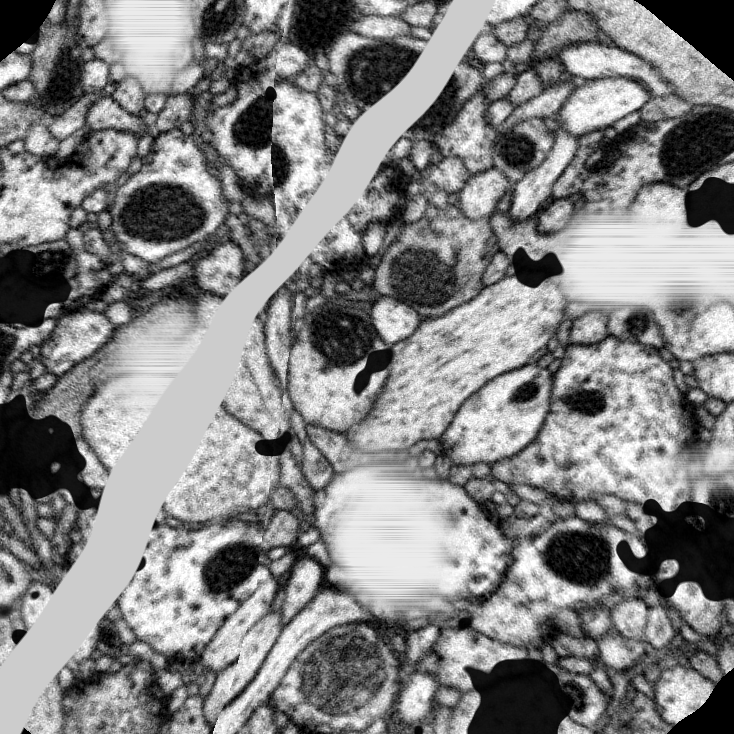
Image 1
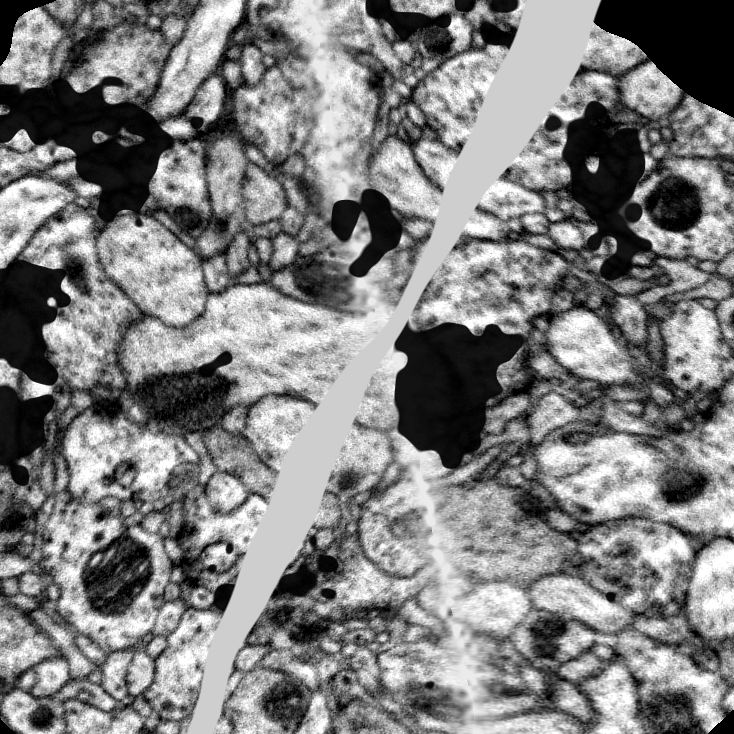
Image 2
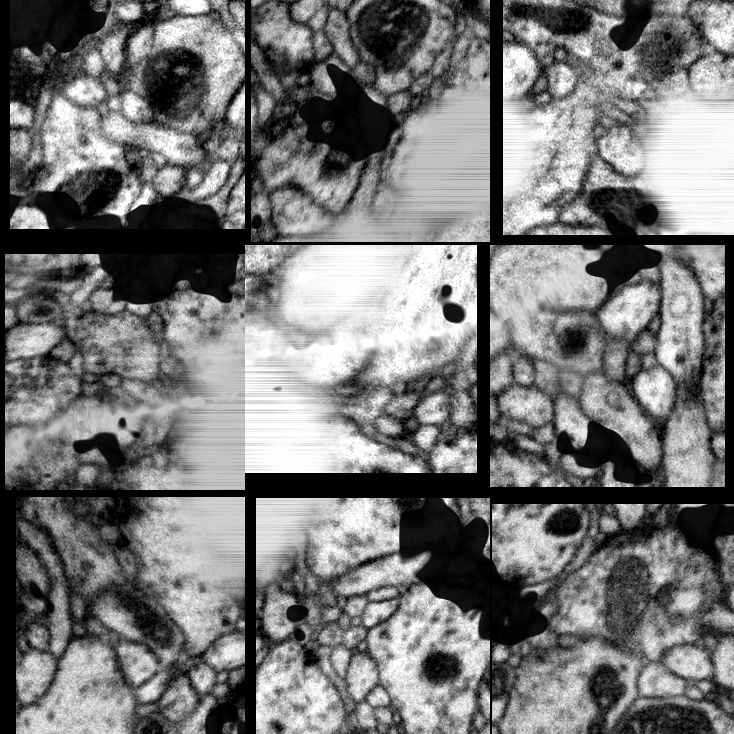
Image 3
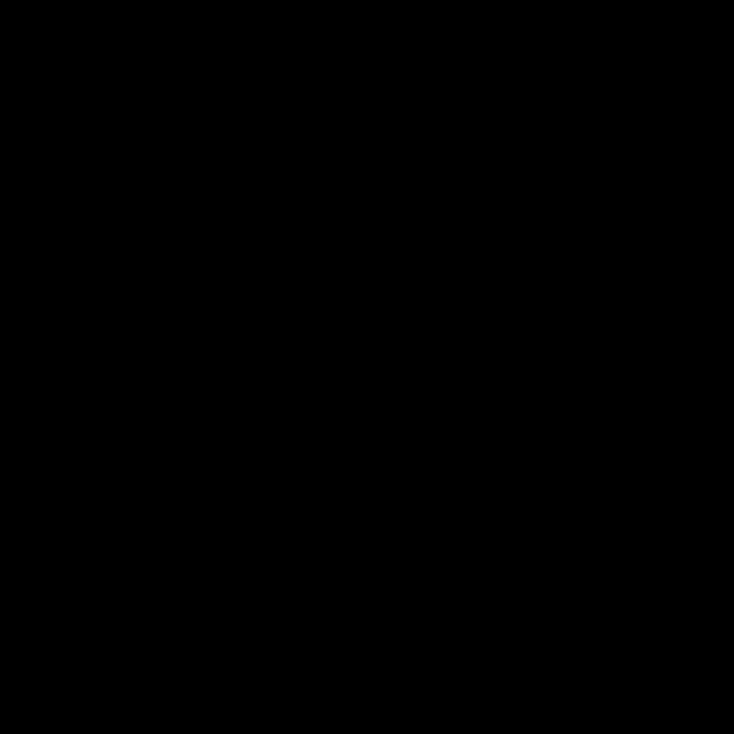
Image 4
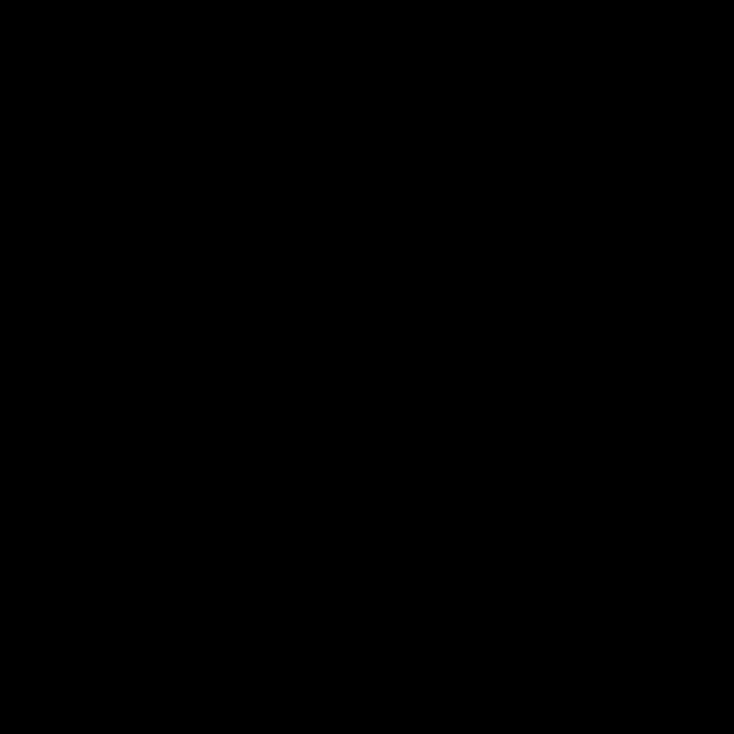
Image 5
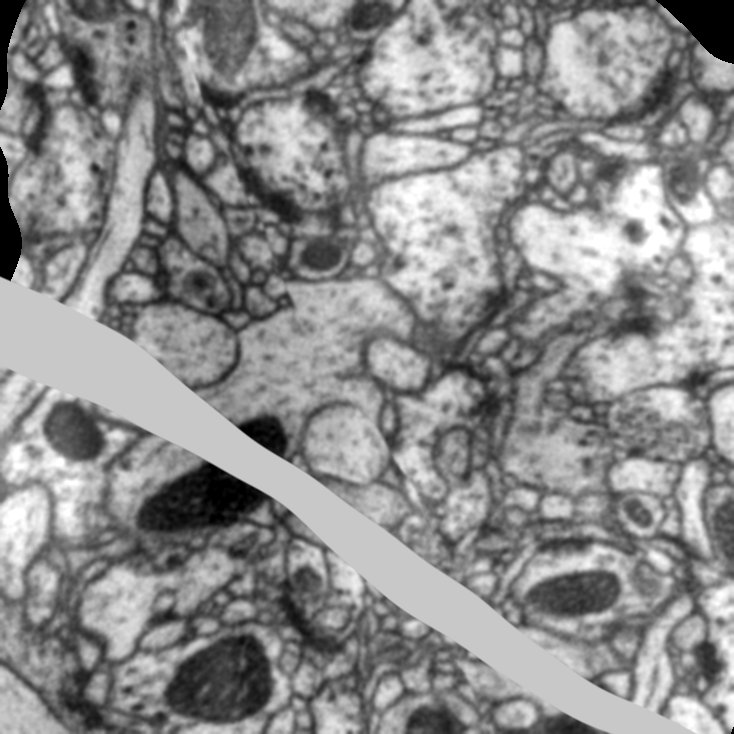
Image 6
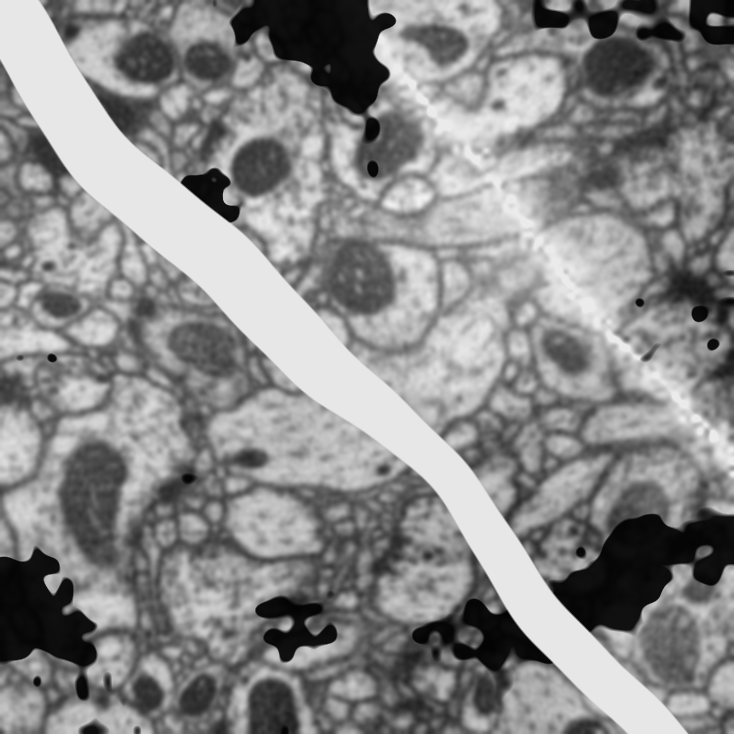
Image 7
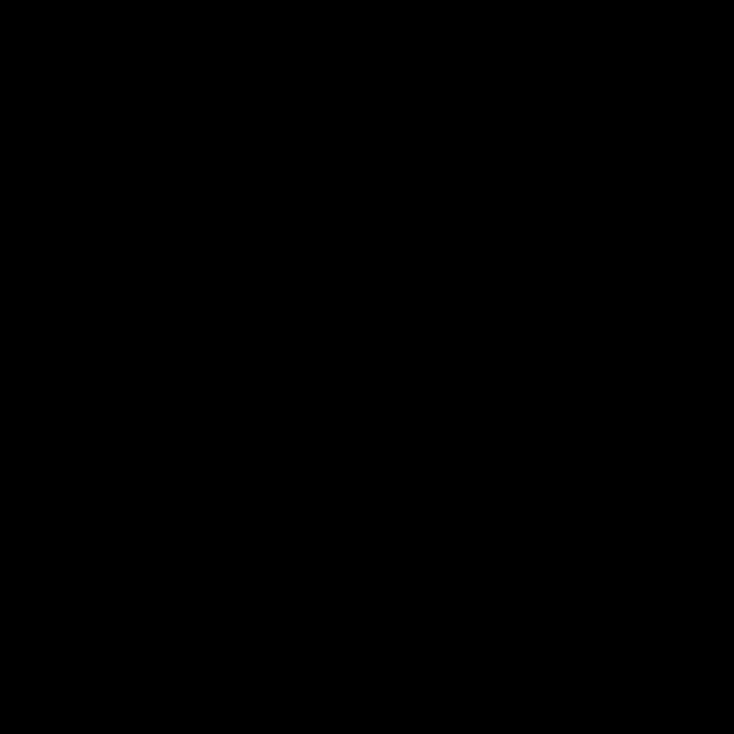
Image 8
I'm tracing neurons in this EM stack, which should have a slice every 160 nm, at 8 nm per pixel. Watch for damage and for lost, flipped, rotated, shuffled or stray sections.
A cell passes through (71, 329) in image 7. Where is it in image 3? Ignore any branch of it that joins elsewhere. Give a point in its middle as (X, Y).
(26, 341)

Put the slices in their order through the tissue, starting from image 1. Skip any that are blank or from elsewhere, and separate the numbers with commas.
1, 7, 2, 6, 3

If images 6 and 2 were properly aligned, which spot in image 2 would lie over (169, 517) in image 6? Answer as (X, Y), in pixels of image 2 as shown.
(142, 401)

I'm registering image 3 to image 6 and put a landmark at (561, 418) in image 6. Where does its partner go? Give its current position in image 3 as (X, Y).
(128, 373)

